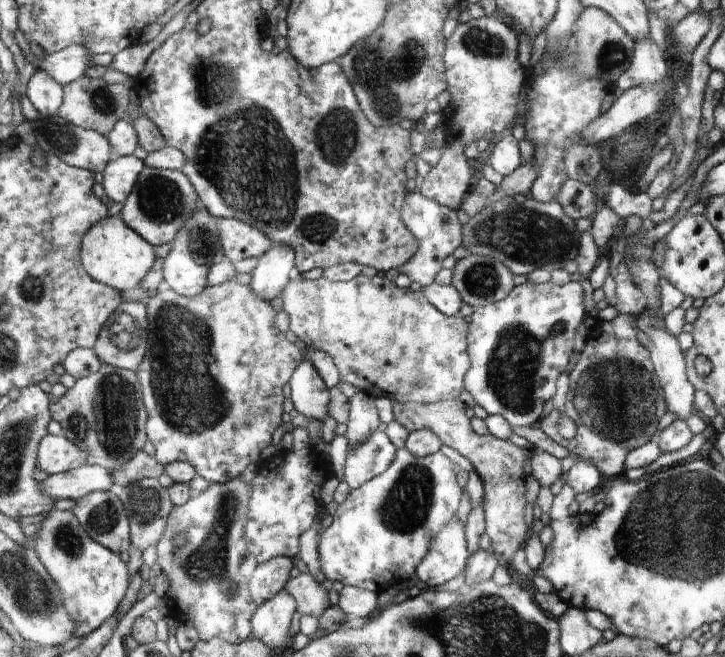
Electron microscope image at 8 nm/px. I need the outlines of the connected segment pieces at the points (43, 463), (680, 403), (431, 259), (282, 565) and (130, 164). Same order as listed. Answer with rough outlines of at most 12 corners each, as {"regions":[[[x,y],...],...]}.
{"regions":[[[64,435],[40,441],[42,476],[86,463],[86,452]],[[654,328],[646,348],[669,411],[686,420],[694,388],[678,338]],[[418,190],[401,206],[421,243],[398,272],[428,287],[461,246],[456,210]],[[290,558],[260,564],[250,583],[257,606],[284,589],[292,570]],[[135,155],[111,160],[101,182],[111,204],[127,201],[145,165]]]}

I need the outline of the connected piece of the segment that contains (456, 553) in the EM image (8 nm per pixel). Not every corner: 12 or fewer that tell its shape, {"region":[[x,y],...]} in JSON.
{"region":[[455,515],[432,536],[416,566],[428,587],[467,564],[464,522]]}

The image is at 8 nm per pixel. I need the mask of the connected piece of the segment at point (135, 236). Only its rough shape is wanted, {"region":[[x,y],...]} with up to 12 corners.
{"region":[[118,214],[92,226],[82,261],[99,283],[137,288],[151,243]]}

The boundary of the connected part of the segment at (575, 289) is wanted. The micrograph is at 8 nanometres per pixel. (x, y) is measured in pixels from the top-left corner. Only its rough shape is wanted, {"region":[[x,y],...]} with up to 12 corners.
{"region":[[578,282],[474,310],[464,389],[536,425],[586,316]]}

